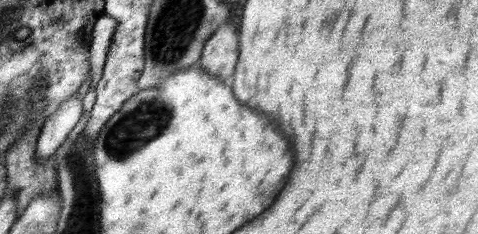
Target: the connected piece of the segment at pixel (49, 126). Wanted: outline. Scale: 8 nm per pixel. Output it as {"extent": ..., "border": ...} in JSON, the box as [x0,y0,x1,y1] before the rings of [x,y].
{"extent":[35,95,83,161],"border":[[[75,95],[65,99],[61,107],[49,115],[40,128],[39,138],[36,144],[35,157],[39,161],[47,161],[55,158],[55,151],[67,140],[67,135],[75,126],[83,114],[83,101]]]}

